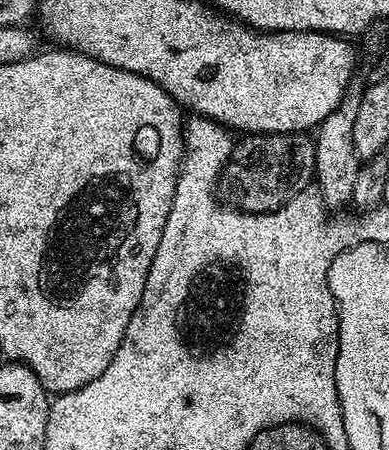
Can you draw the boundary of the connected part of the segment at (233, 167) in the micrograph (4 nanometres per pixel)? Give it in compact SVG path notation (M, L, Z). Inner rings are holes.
M301 132L246 134L234 145L230 161L222 168L220 192L227 205L244 212L275 212L289 200L307 191L314 180L314 141Z

